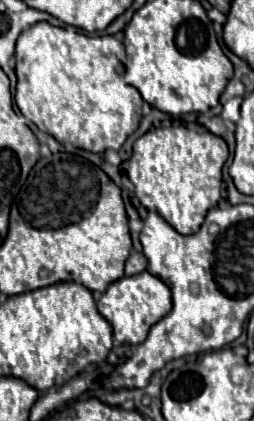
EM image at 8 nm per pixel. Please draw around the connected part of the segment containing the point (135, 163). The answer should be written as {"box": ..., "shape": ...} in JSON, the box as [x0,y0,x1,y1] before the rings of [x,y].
{"box":[127,126,227,234],"shape":[[[185,126],[155,128],[133,144],[127,176],[135,186],[135,196],[147,210],[159,212],[179,234],[195,234],[205,214],[221,198],[221,168],[227,156],[225,140],[211,132],[195,132]]]}

